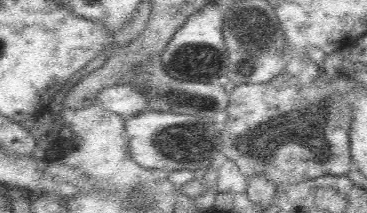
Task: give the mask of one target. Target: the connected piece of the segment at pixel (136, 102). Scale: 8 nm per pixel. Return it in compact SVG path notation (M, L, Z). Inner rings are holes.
M113 85L97 97L97 105L109 113L123 117L125 121L139 115L141 111L151 111L147 105L147 97L135 89L135 85Z

